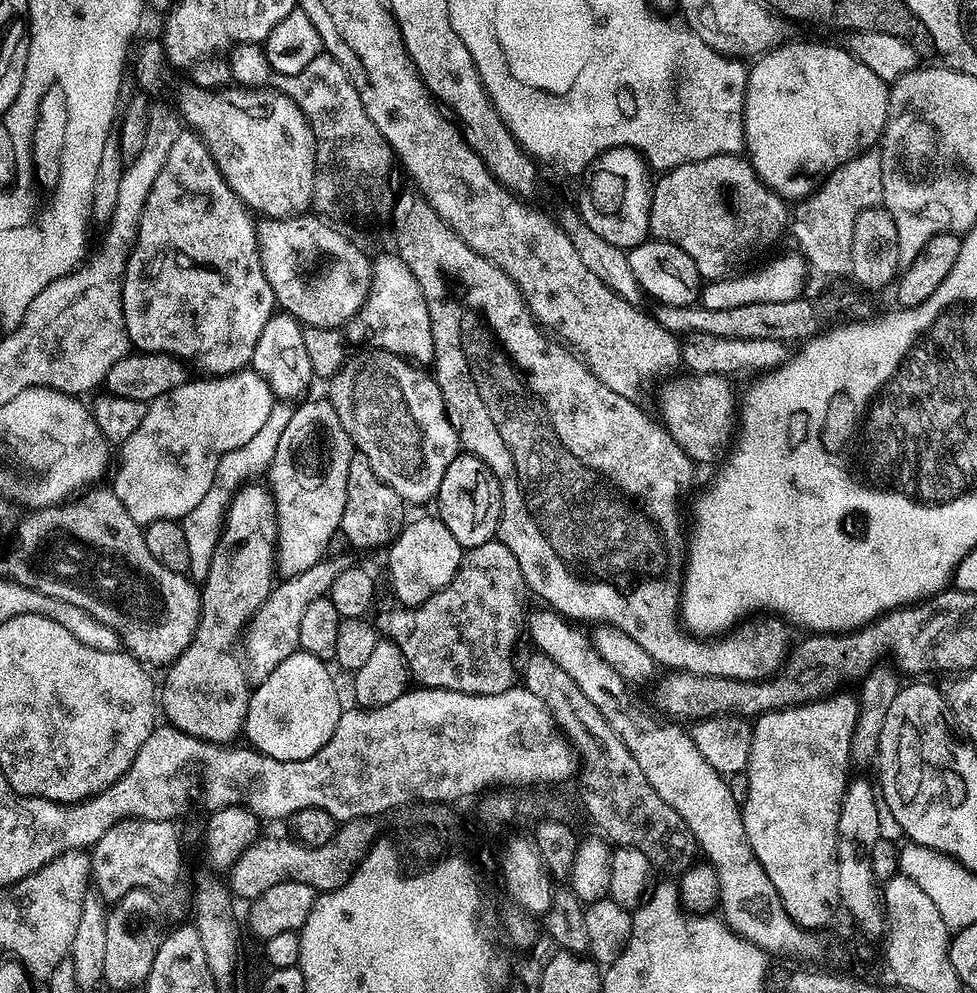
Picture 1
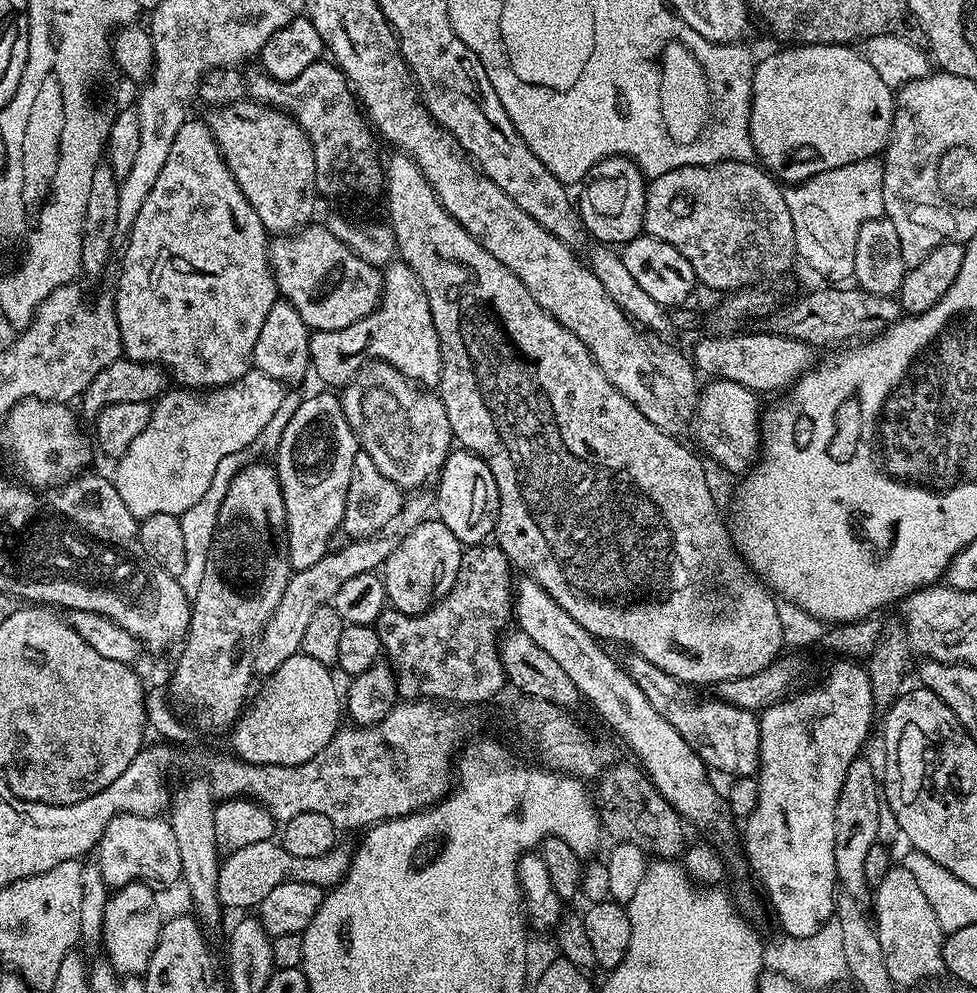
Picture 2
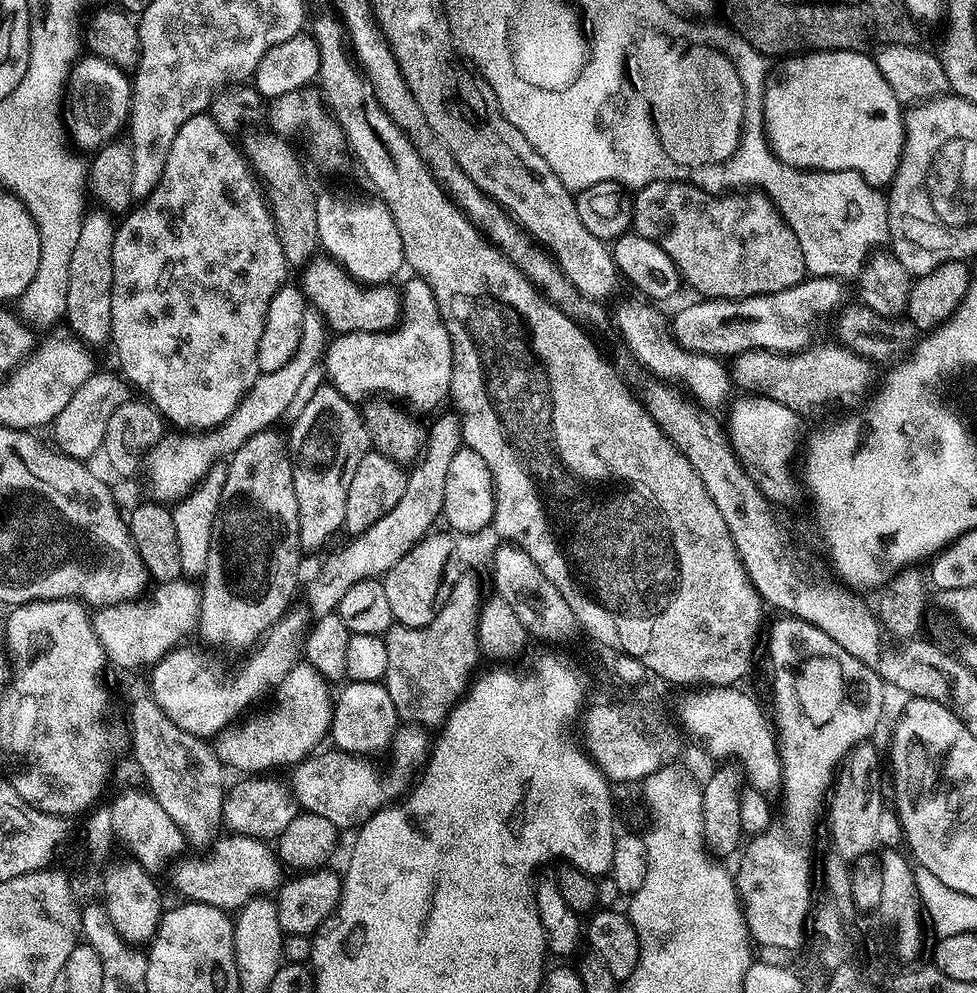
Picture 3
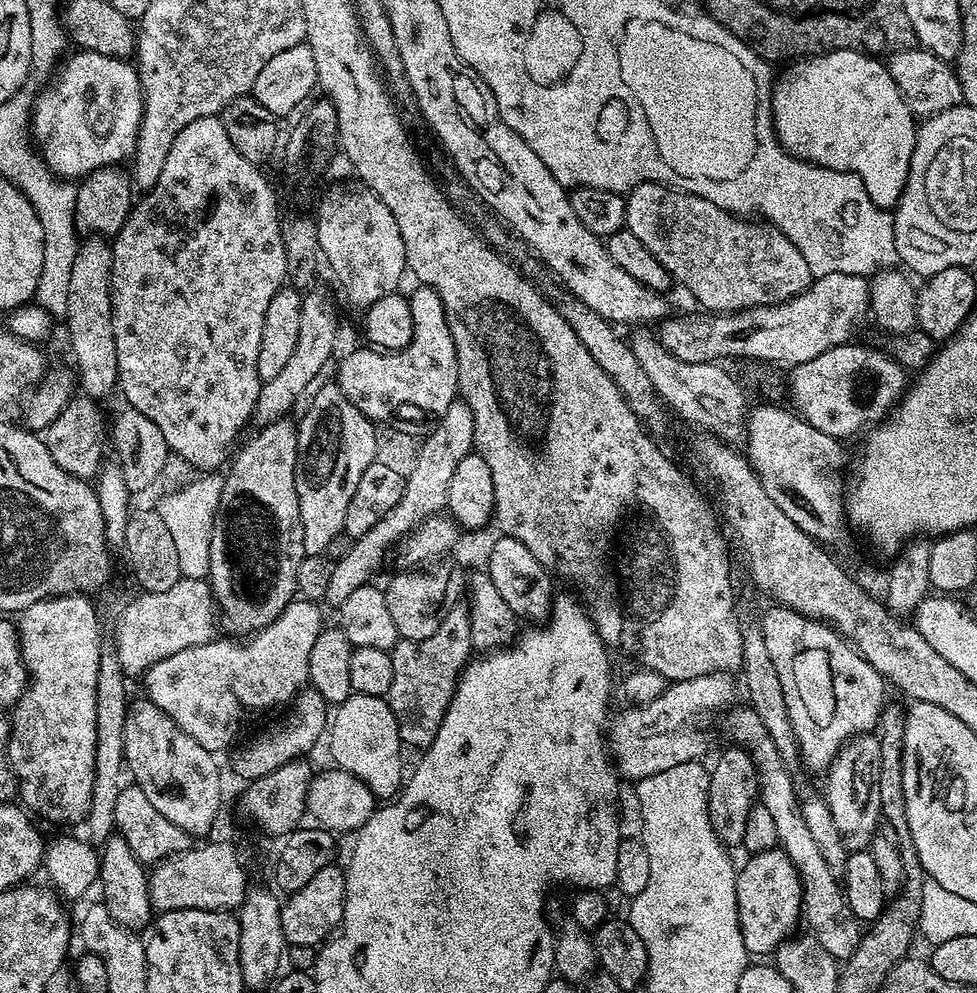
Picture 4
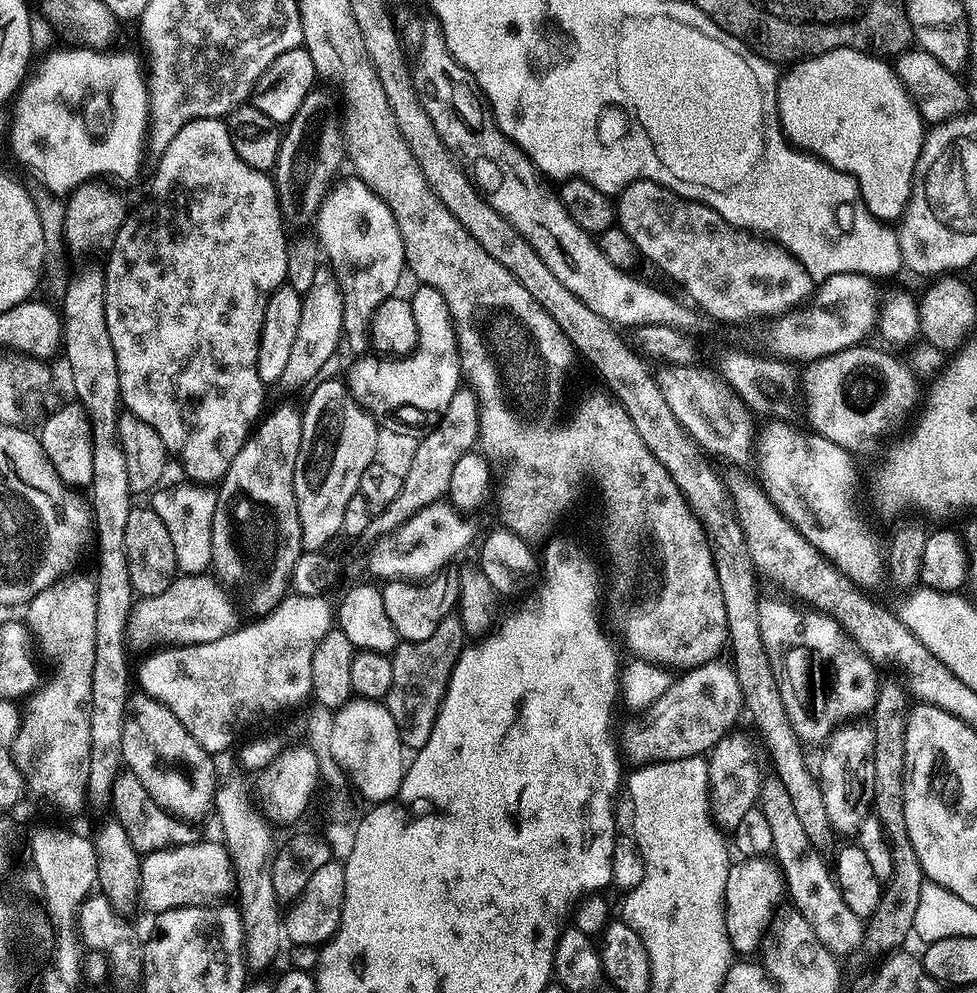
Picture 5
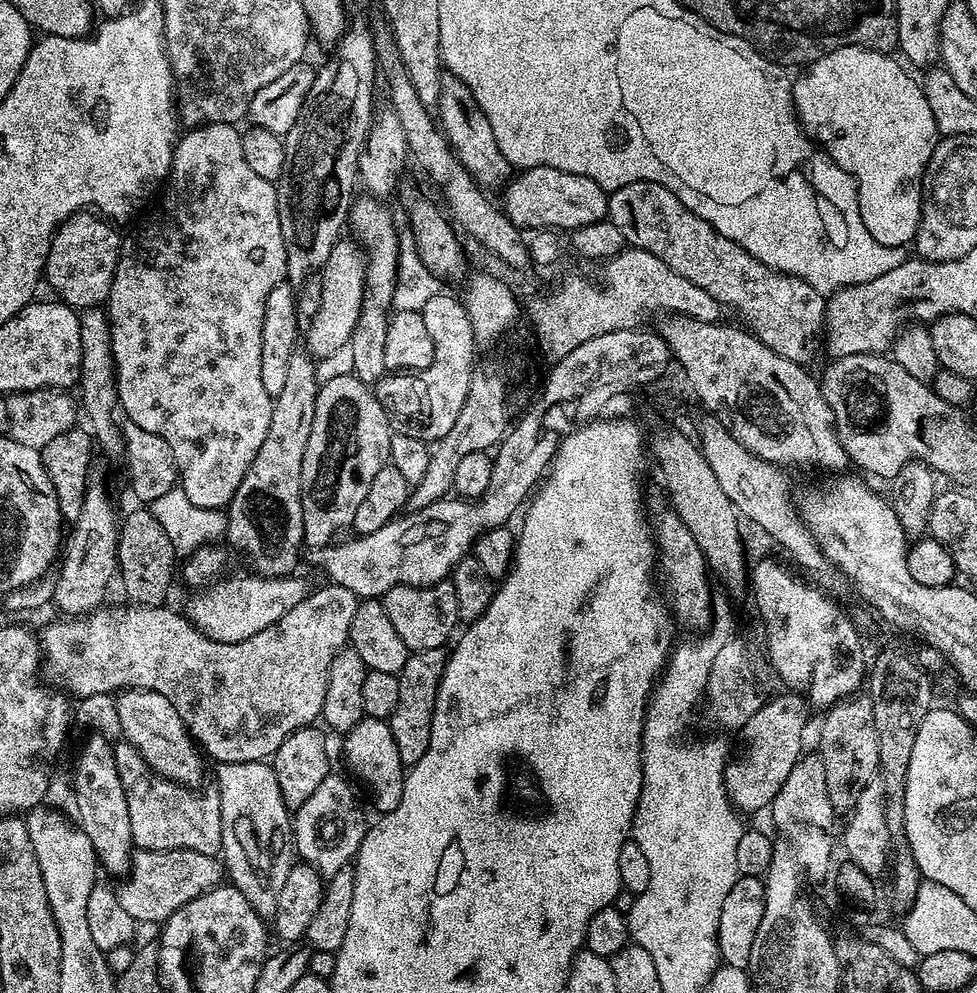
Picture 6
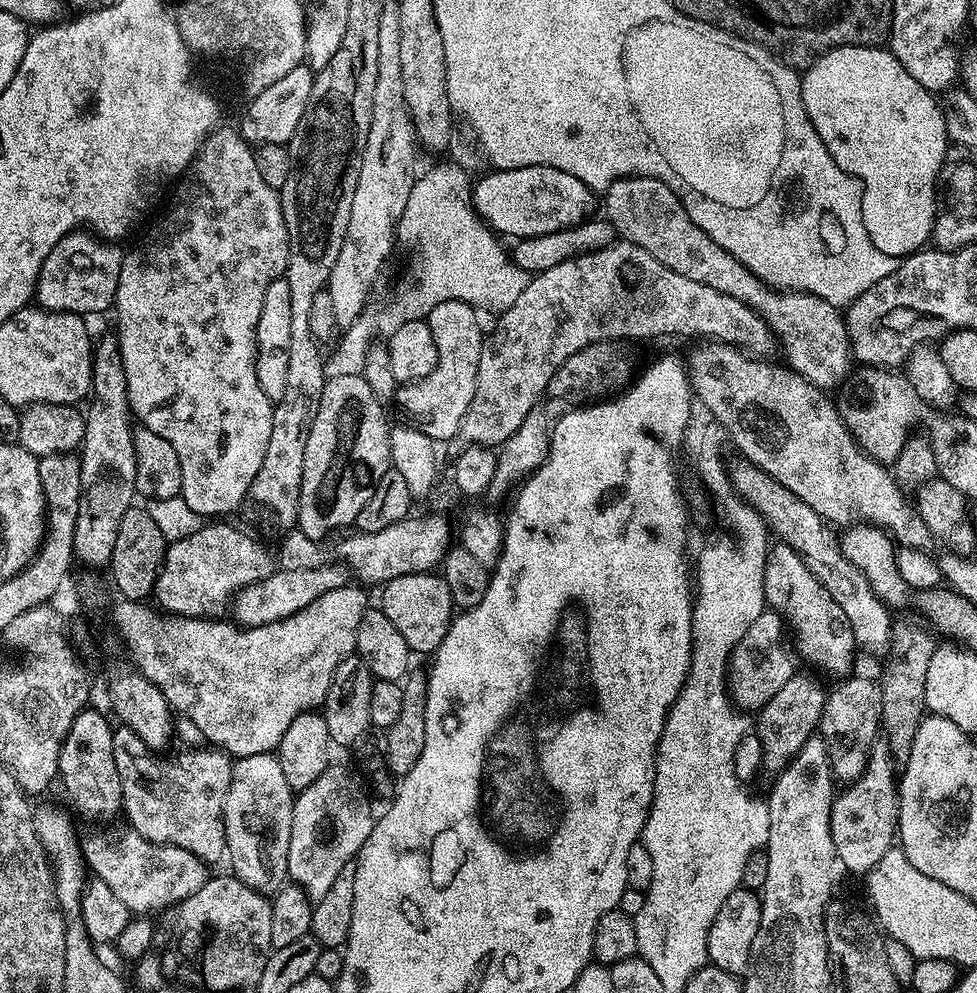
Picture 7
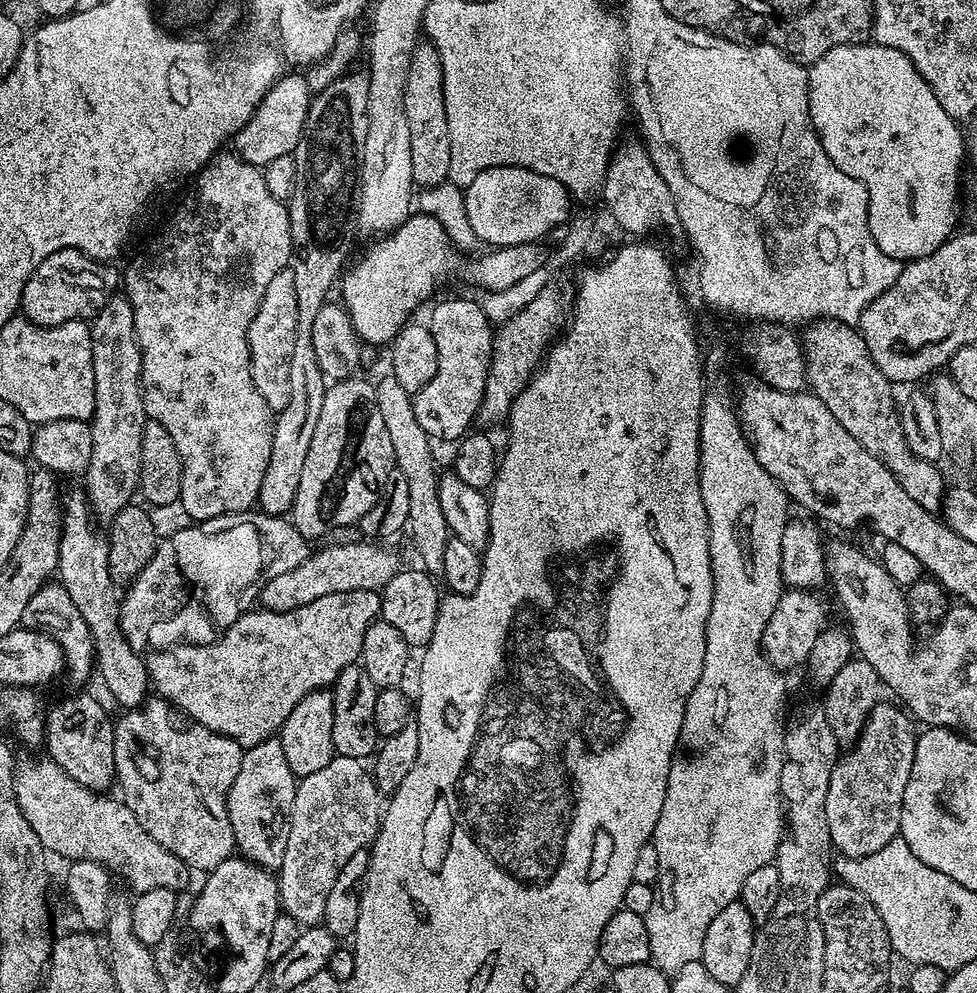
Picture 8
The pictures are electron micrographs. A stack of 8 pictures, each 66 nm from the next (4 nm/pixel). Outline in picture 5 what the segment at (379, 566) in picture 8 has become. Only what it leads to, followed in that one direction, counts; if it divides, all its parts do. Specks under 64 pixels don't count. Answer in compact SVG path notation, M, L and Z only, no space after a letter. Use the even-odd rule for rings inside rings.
M177 575L170 587L157 596L146 596L135 601L130 619L131 631L138 635L152 635L156 640L176 644L218 642L236 631L236 604L228 597L229 589L215 575Z

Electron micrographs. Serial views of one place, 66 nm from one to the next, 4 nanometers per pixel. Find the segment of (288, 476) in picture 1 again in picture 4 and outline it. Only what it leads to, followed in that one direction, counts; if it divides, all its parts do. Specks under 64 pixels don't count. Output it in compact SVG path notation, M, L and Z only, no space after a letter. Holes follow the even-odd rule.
M332 382L318 390L310 402L310 410L299 417L296 429L296 493L304 550L309 556L327 553L336 535L339 537L343 533L346 506L350 506L350 498L354 498L358 478L362 478L362 470L376 460L378 428L371 422Z

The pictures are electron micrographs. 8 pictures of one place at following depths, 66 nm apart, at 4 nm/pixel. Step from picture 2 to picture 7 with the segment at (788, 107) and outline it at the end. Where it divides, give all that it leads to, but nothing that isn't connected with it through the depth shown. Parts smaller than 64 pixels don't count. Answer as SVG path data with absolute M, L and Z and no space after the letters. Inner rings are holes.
M848 44L845 48L832 48L817 56L812 65L803 73L800 89L802 90L802 102L806 106L806 114L814 126L814 130L818 130L818 138L822 138L826 150L830 150L830 158L834 158L834 162L838 162L838 166L842 170L846 170L852 176L857 176L864 186L862 222L866 226L866 234L870 234L870 242L874 242L874 246L878 246L878 250L882 250L882 254L890 254L897 258L911 256L913 252L921 251L932 239L932 227L938 211L938 181L941 179L942 169L945 167L944 159L948 156L948 148L950 149L948 131L944 121L944 108L936 105L937 97L928 92L926 86L922 86L922 82L914 82L914 78L910 78L910 74L906 74L906 66L902 66L902 62L898 62L896 55L887 47L863 48L853 44Z

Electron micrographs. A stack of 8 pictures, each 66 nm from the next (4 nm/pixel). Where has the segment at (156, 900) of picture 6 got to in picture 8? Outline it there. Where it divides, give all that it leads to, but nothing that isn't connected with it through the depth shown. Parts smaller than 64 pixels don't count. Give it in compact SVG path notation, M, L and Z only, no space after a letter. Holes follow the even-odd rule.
M51 758L43 759L28 760L21 768L19 765L15 773L16 801L45 850L68 856L69 861L93 860L113 873L121 872L136 894L155 888L182 890L187 887L188 865L170 854L166 846L158 846L158 842L142 830L138 818L134 818L123 799L111 800L108 794L93 792L74 782Z

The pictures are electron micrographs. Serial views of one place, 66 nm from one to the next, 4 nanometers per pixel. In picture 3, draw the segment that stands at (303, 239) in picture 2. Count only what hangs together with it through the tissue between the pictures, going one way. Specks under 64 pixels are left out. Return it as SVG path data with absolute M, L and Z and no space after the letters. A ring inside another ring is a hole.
M320 254L304 264L304 277L298 280L298 287L304 299L312 304L325 325L333 333L346 332L387 332L396 327L402 311L402 296L392 289L391 283L365 286L339 263L339 261Z

